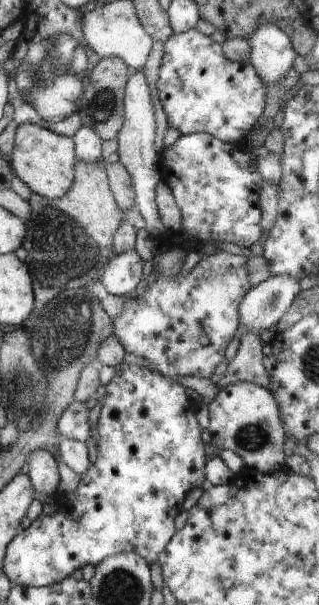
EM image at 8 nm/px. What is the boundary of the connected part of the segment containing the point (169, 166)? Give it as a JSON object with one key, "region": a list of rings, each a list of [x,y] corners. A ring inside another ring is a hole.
{"region":[[[203,132],[181,135],[172,145],[165,147],[159,155],[159,173],[161,181],[171,189],[177,207],[181,210],[183,229],[197,240],[207,245],[204,254],[210,253],[215,241],[230,242],[234,245],[250,247],[259,242],[263,235],[259,224],[262,220],[260,199],[264,182],[255,165],[255,159],[250,151],[239,151],[232,144],[218,140],[215,136]]]}

